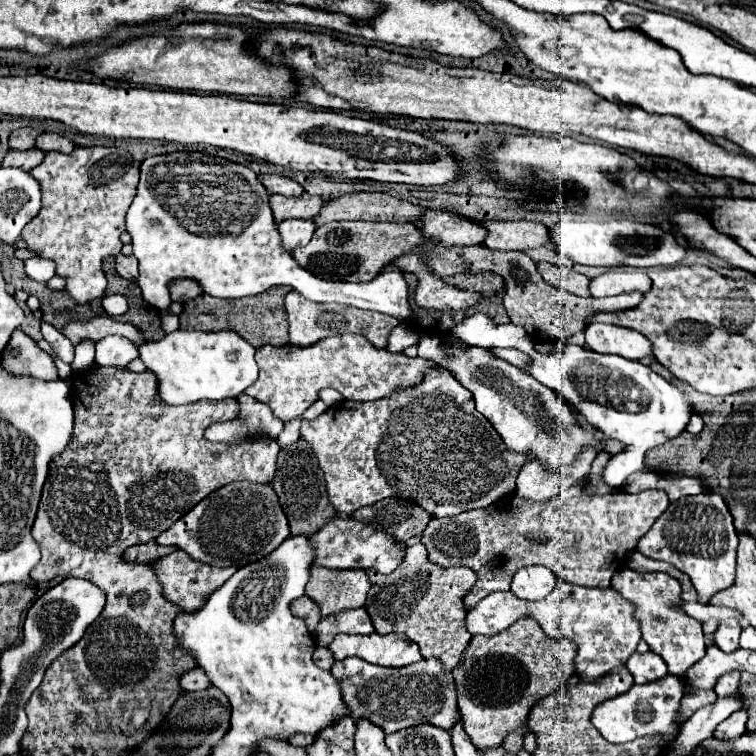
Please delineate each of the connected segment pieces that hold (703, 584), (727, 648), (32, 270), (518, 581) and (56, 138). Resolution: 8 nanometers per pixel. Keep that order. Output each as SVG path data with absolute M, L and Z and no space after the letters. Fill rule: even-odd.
M701 493L697 497L685 497L683 501L679 499L675 505L679 507L669 507L669 511L665 511L663 517L671 519L675 515L673 525L655 523L645 537L647 541L639 541L637 551L641 551L649 559L667 561L675 565L679 571L687 573L701 597L701 603L707 603L713 593L731 587L735 579L735 553L739 539L733 527L733 517L719 493ZM667 531L673 535L673 539L659 541L657 537L665 537Z
M725 619L719 623L713 639L721 651L733 653L735 649L739 649L739 635L741 635L741 623L735 619Z
M36 256L24 261L24 270L34 281L47 282L55 275L55 263Z
M523 567L521 571L515 573L511 591L525 601L537 601L549 595L555 587L555 575L549 567Z
M41 133L35 141L35 147L41 151L59 151L59 153L69 153L73 151L73 141L69 141L67 137L61 137L57 133Z

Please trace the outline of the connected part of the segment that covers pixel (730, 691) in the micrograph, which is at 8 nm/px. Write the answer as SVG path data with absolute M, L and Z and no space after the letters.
M729 673L729 675L721 675L717 685L715 685L715 693L719 697L731 697L735 695L739 689L739 673Z

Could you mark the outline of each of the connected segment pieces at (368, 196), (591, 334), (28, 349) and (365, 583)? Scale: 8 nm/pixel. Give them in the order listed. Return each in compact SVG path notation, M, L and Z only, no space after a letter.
M355 191L329 199L317 217L311 221L321 227L331 221L417 221L423 209L411 205L409 201L397 199L389 193L369 193Z
M589 323L585 329L585 341L587 347L597 353L615 353L625 359L643 359L653 355L651 341L639 331L627 327Z
M13 331L7 347L1 353L1 367L13 375L29 375L45 381L59 379L53 357L39 349L37 343L23 331Z
M313 565L305 595L319 605L321 617L329 617L339 611L363 607L369 587L371 583L363 569L327 569Z

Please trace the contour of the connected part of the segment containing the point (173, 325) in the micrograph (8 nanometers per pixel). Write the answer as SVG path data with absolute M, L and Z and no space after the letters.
M165 313L161 316L161 327L166 334L179 329L179 316L173 315L173 313Z

